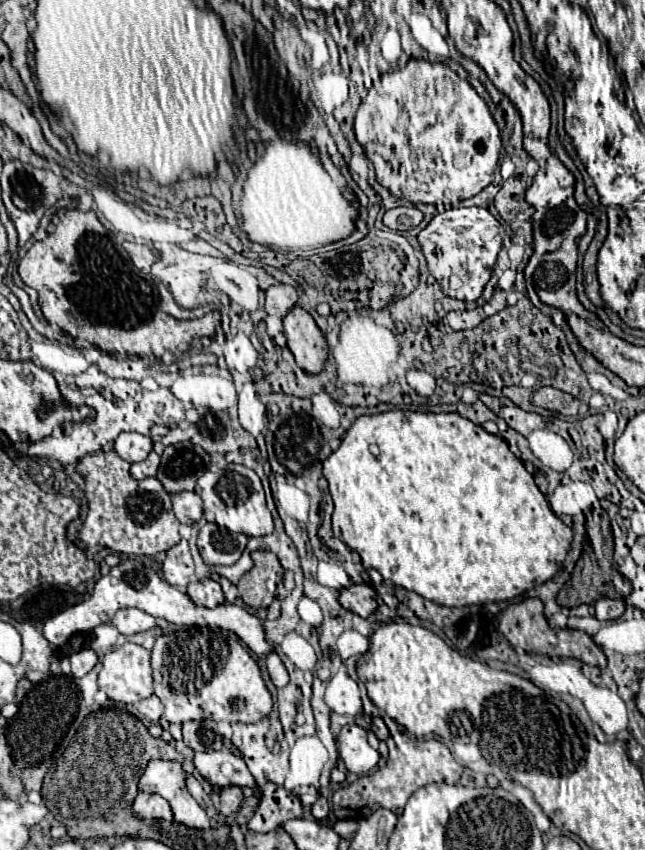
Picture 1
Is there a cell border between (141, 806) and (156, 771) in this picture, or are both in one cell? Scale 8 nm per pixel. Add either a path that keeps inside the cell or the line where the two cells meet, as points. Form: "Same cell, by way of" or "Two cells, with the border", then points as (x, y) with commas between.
Two cells, with the border (139, 792), (155, 793), (160, 795), (160, 797), (166, 799), (166, 801), (168, 801), (168, 803), (170, 804), (170, 807), (172, 808), (173, 820)

